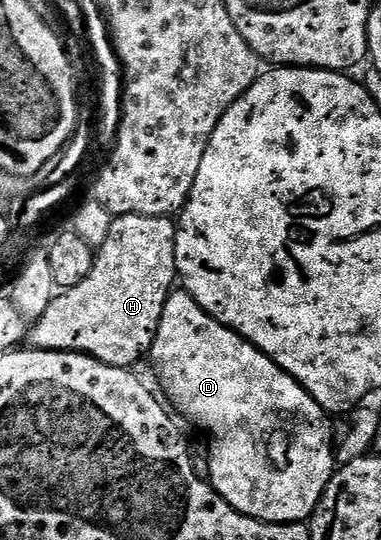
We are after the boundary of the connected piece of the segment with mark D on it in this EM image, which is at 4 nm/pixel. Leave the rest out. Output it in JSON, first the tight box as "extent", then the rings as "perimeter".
{"extent":[148,289,336,524],"perimeter":[[[175,289],[170,292],[148,359],[149,362],[154,362],[154,367],[158,370],[158,379],[162,382],[163,392],[161,391],[161,394],[168,400],[169,406],[183,420],[186,418],[188,422],[195,423],[202,431],[210,431],[210,439],[214,444],[210,447],[208,482],[215,491],[220,493],[220,497],[224,497],[224,501],[228,501],[228,505],[232,505],[240,513],[251,515],[253,519],[260,519],[264,523],[301,524],[313,516],[314,510],[317,509],[318,502],[326,492],[330,478],[333,477],[336,470],[336,439],[330,436],[329,421],[331,422],[331,420],[328,418],[327,412],[322,410],[322,406],[287,371],[277,367],[274,360],[251,345],[247,339],[231,331],[224,324],[216,322],[185,289]]]}

